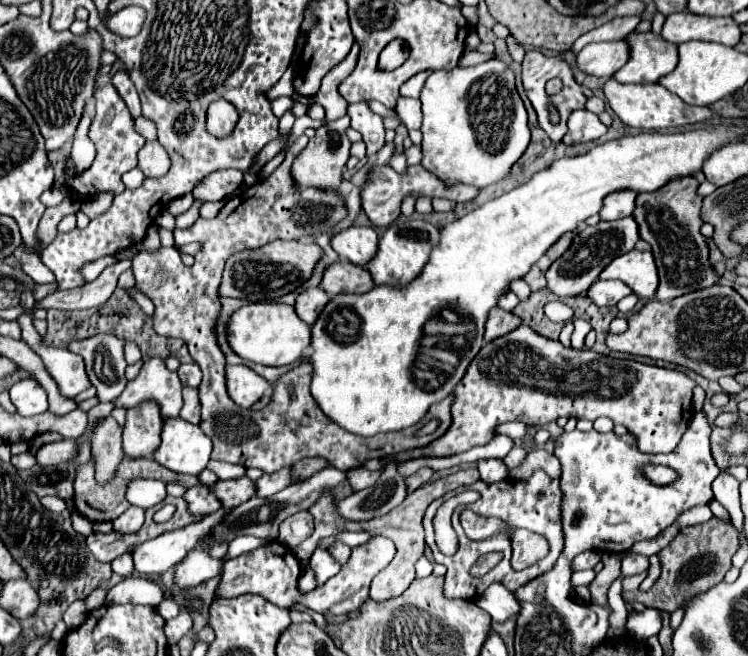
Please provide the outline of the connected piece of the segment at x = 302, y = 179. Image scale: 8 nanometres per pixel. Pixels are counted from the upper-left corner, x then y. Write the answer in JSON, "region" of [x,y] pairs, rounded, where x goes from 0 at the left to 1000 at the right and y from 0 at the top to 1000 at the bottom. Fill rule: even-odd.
{"region":[[[460,175],[452,184],[444,184],[422,197],[422,206],[412,215],[409,227],[398,236],[398,242],[390,252],[390,270],[396,273],[398,285],[452,288],[457,276],[457,258],[468,239],[468,212],[463,206],[465,194],[468,194],[468,181],[465,175]]]}

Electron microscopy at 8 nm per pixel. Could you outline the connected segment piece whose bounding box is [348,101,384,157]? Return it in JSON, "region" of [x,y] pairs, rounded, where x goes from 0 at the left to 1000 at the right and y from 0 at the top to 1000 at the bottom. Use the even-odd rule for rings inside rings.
{"region":[[[468,157],[465,175],[471,181],[471,197],[484,203],[484,212],[492,224],[492,239],[500,239],[513,224],[513,191],[511,178],[503,175],[492,157]]]}

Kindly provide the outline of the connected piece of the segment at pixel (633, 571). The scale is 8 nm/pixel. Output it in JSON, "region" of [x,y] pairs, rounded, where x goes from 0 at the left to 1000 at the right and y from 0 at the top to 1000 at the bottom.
{"region":[[[837,843],[834,852],[832,852],[832,880],[840,880],[840,877],[853,877],[858,870],[866,867],[866,849],[861,846],[853,846],[853,843]]]}

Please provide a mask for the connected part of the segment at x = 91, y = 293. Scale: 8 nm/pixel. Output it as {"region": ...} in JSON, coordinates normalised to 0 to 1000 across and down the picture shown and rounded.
{"region":[[[172,395],[158,398],[147,407],[142,407],[131,425],[115,431],[112,438],[99,438],[96,444],[75,444],[70,450],[64,450],[61,456],[56,456],[53,462],[48,462],[48,468],[59,468],[59,471],[120,471],[120,468],[131,468],[136,462],[142,462],[147,456],[147,450],[155,441],[155,428],[158,419],[163,413],[175,409],[176,399]]]}

